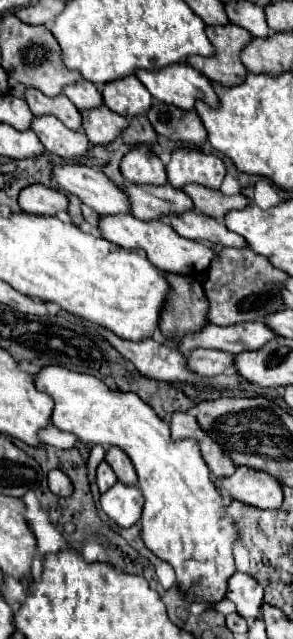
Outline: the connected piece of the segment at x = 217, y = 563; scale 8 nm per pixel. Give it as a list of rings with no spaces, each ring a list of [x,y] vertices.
[[[44,366],[34,376],[34,386],[40,392],[54,396],[54,412],[50,424],[74,434],[78,440],[86,444],[100,444],[100,446],[118,446],[122,448],[128,458],[132,460],[138,472],[138,484],[144,494],[144,510],[142,510],[142,540],[144,544],[162,560],[166,560],[174,570],[180,588],[188,594],[190,600],[196,602],[218,602],[226,596],[226,582],[236,572],[232,544],[238,538],[234,522],[226,516],[224,508],[230,498],[220,494],[214,486],[208,466],[202,462],[200,446],[196,440],[172,440],[170,428],[164,420],[156,416],[156,412],[140,400],[134,392],[120,392],[110,390],[100,378],[84,372],[74,372],[62,366]]]

